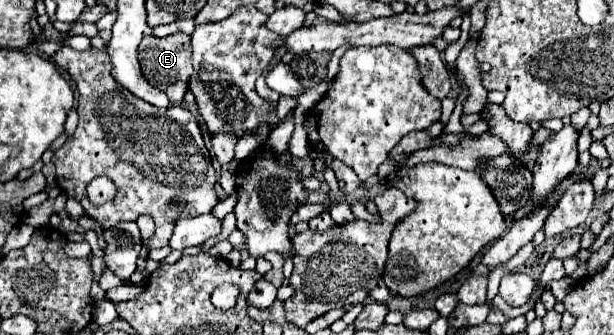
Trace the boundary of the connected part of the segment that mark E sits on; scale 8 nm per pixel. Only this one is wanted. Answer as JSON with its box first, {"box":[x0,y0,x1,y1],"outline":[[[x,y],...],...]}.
{"box":[139,32,191,104],"outline":[[[177,32],[177,34],[171,34],[171,36],[165,36],[165,38],[157,38],[157,36],[145,36],[139,44],[139,64],[141,64],[141,70],[143,70],[143,76],[145,80],[163,90],[171,104],[179,104],[189,88],[189,76],[191,76],[191,44],[189,44],[189,36],[183,34],[183,32]]]}

